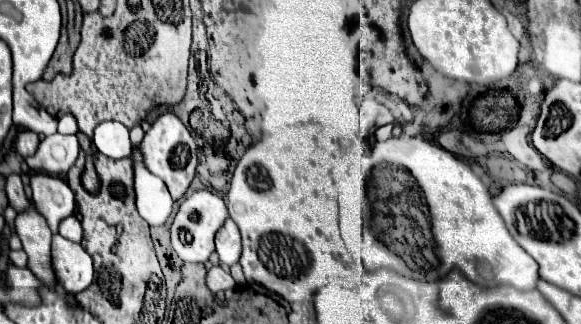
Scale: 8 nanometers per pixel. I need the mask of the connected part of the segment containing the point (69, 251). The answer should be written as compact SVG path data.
M53 236L53 266L57 258L57 282L69 292L77 294L93 282L93 262L81 244L69 242L63 236Z

